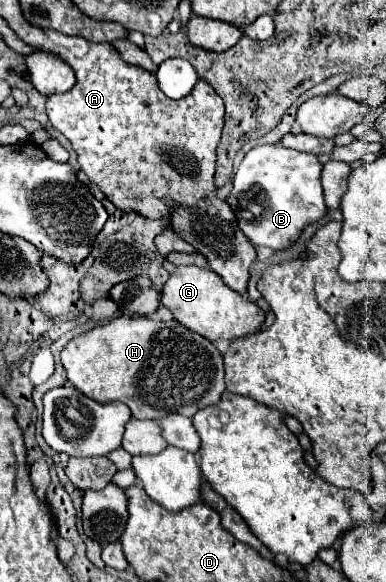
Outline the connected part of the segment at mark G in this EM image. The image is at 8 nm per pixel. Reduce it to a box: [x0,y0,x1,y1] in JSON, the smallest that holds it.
[162,265,266,341]

